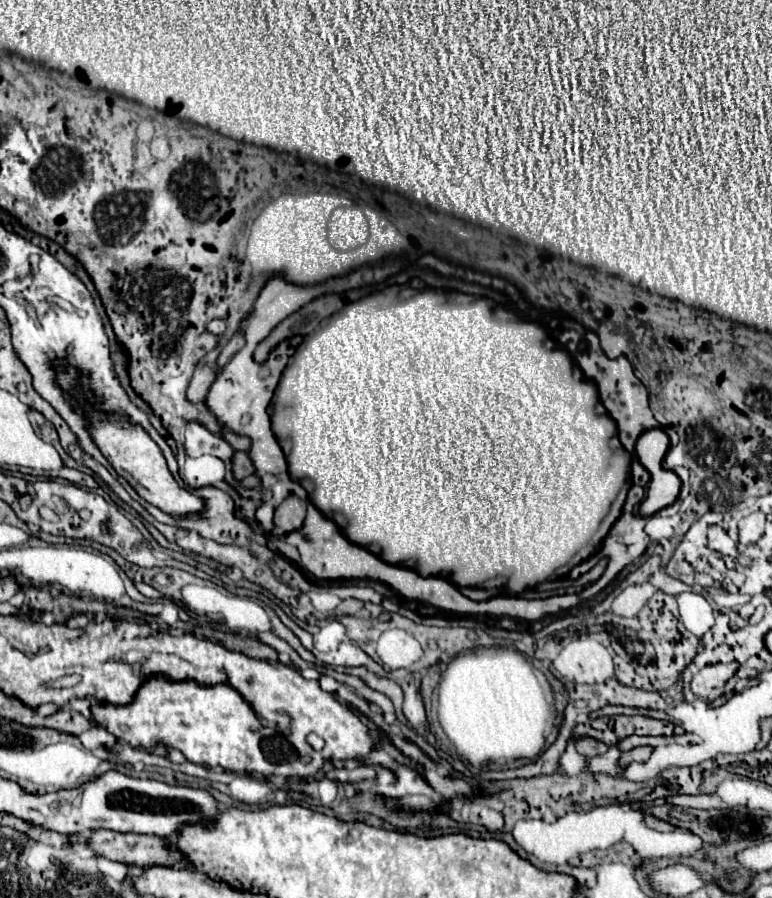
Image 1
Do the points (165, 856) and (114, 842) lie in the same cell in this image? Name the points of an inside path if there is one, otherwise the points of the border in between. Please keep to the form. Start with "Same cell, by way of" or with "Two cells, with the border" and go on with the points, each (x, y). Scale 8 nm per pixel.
Same cell, by way of (123, 848)

